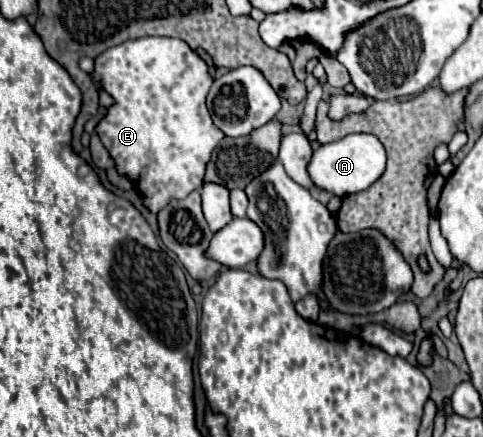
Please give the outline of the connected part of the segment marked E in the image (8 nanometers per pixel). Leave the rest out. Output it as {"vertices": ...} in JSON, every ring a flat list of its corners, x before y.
{"vertices":[[140,37,140,39,130,39,130,41,124,41,122,45,114,45,110,49,106,49,104,53,100,53,94,61,94,71,90,73,92,77,92,83,96,85,98,91,106,91,114,103,108,107,108,111,102,115,102,119,98,121,96,125,96,133,102,141,102,145,106,145,110,157,114,159,114,165,116,165,116,171,124,177,128,177,134,185,136,185,136,193,138,197,142,199,144,207,150,209,150,213,158,213,162,211,172,199,182,199,186,195,190,195,192,191,198,191,202,185,204,185,204,175,206,175,206,163,210,161,210,155,214,151,214,147,222,141,224,133,214,125,208,109,206,109,206,95,210,91,210,85,212,85,212,75,210,75,210,69,206,65,206,61,194,51,190,49,182,39,176,39,176,37]]}

